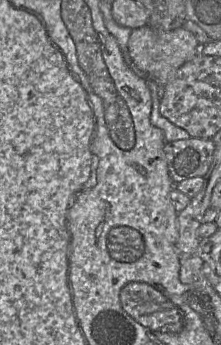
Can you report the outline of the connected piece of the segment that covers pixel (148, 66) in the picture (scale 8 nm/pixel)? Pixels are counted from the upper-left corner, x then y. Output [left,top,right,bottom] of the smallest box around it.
[127,26,201,87]

